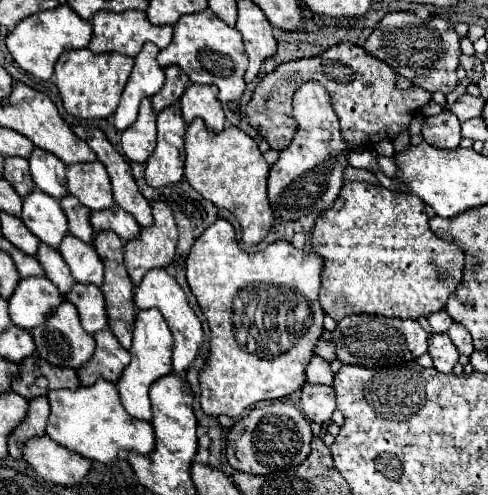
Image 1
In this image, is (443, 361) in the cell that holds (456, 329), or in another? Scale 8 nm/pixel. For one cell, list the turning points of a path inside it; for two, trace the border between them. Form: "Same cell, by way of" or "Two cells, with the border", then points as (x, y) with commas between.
Two cells, with the border (447, 333), (448, 336), (450, 336), (450, 338), (452, 339), (452, 342), (454, 342), (455, 347), (458, 349), (458, 352), (461, 354)

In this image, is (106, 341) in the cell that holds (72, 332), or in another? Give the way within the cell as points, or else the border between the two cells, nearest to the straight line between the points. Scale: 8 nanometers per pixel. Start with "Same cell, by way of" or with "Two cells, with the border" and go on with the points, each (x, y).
Two cells, with the border (77, 371), (80, 368), (83, 368), (86, 365), (86, 362), (89, 362), (90, 358), (92, 358), (92, 356), (94, 355), (96, 343), (93, 335)

